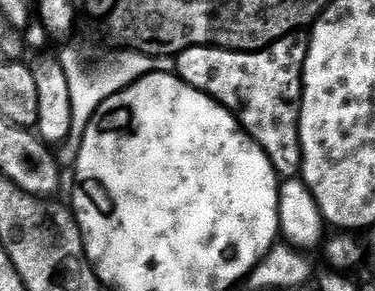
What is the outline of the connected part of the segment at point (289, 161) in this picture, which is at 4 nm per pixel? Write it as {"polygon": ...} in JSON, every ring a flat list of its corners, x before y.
{"polygon":[[305,32,289,33,266,49,242,53,239,49,220,49,217,45,193,45,181,49,174,57,173,72,181,81,196,87,204,95,219,101,242,124,242,130,268,155,279,178,297,178,302,172,300,143,300,107,302,106,302,72,308,59,310,38]]}

